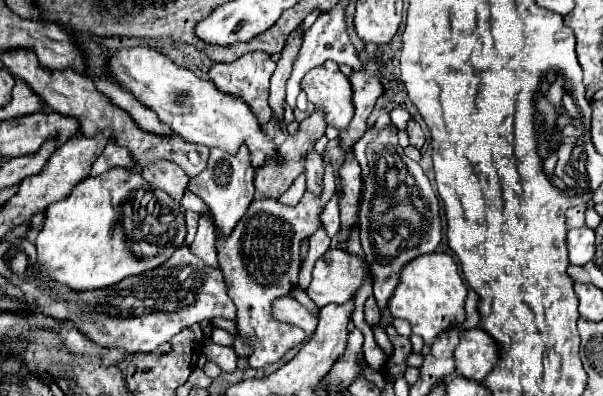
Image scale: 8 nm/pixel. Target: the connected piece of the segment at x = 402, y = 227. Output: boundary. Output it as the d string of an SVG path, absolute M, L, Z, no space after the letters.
M394 125L368 143L366 159L370 171L364 177L364 199L360 205L360 243L374 279L374 299L384 311L398 283L398 271L414 257L436 251L442 239L440 205L422 167L404 157Z

